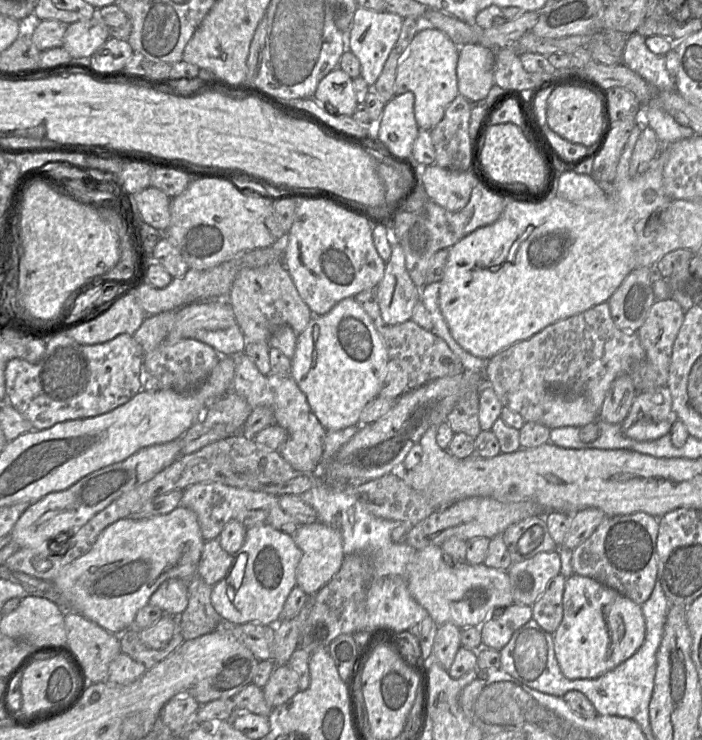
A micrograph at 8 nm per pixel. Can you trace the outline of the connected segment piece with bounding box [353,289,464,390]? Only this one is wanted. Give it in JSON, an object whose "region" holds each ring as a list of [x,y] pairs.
{"region":[[[376,289],[364,290],[353,298],[370,317],[384,343],[389,360],[396,361],[406,374],[407,389],[413,390],[433,380],[456,376],[464,372],[459,358],[450,350],[444,340],[432,332],[424,330],[411,320],[397,325],[386,324],[380,315]]]}

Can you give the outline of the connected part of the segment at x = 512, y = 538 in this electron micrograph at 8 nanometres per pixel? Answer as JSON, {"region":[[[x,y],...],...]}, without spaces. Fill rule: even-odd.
{"region":[[[542,516],[519,521],[509,526],[501,535],[513,563],[529,559],[540,552],[558,549]]]}

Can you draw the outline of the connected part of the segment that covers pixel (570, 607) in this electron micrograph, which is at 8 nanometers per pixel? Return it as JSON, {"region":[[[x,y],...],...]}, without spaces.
{"region":[[[578,574],[566,579],[563,618],[553,634],[554,652],[562,674],[570,679],[594,679],[626,661],[641,647],[646,625],[642,608],[600,582]]]}

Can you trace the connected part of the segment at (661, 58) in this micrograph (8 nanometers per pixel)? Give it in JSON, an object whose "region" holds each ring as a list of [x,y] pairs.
{"region":[[[637,32],[630,34],[626,42],[623,64],[658,90],[676,90],[674,78],[668,74],[665,66],[665,55],[651,52],[645,44],[645,37]]]}

